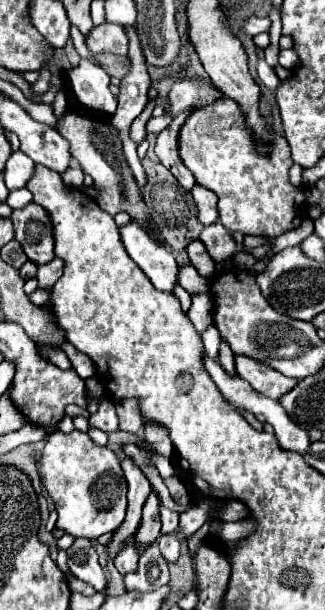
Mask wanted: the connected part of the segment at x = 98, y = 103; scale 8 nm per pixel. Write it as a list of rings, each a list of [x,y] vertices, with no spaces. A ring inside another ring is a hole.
[[[82,59],[80,65],[70,71],[70,87],[76,99],[90,109],[98,109],[112,115],[116,111],[116,97],[110,93],[108,85],[108,73],[92,61]]]

